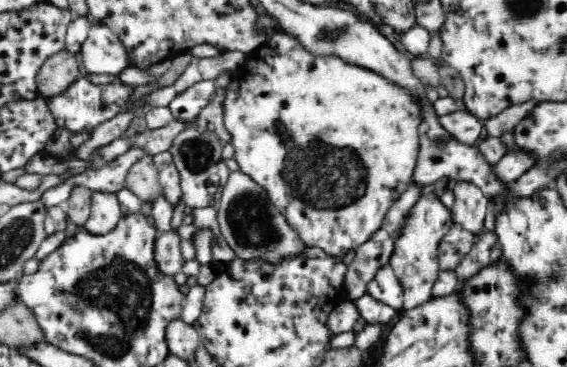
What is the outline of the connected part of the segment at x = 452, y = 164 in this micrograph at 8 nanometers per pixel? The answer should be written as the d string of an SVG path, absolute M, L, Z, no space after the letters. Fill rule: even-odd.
M419 94L411 96L413 98L416 96L414 103L418 107L418 113L420 114L420 122L418 125L420 147L413 181L425 185L430 185L437 181L437 179L443 179L443 177L468 181L479 186L488 200L493 199L497 195L497 192L502 192L509 187L509 184L500 183L495 177L494 171L492 171L493 167L484 160L477 146L470 146L469 144L461 142L461 140L455 138L441 124L441 120L439 120L440 115L435 112L433 102L429 98L423 98Z

